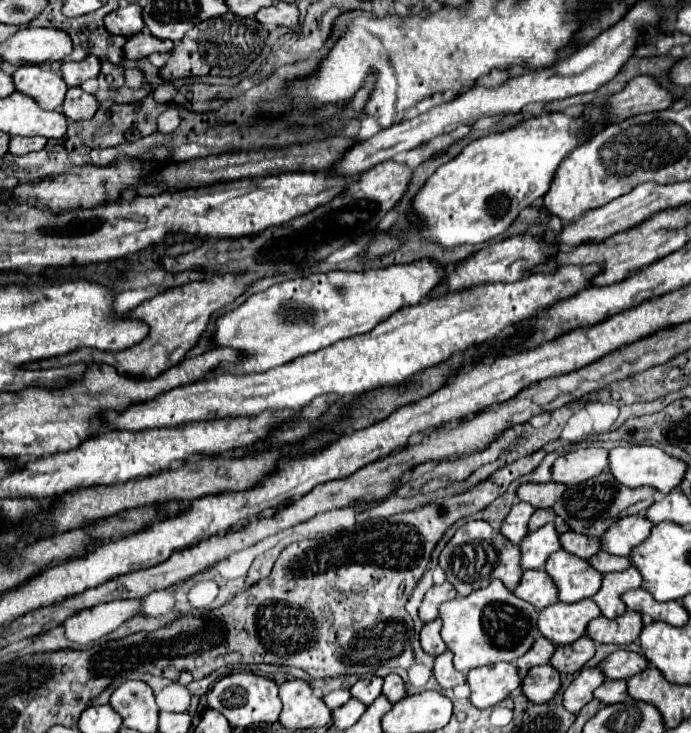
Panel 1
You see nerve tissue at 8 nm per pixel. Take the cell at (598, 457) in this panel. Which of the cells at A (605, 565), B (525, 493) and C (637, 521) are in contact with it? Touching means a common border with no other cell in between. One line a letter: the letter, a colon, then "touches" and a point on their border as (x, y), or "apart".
A: apart
B: touches (560, 482)
C: apart

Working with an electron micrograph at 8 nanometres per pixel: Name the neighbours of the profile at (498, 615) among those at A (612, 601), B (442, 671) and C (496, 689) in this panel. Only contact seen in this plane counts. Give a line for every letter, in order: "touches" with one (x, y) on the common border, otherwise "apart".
A: apart
B: touches (453, 663)
C: touches (490, 664)

